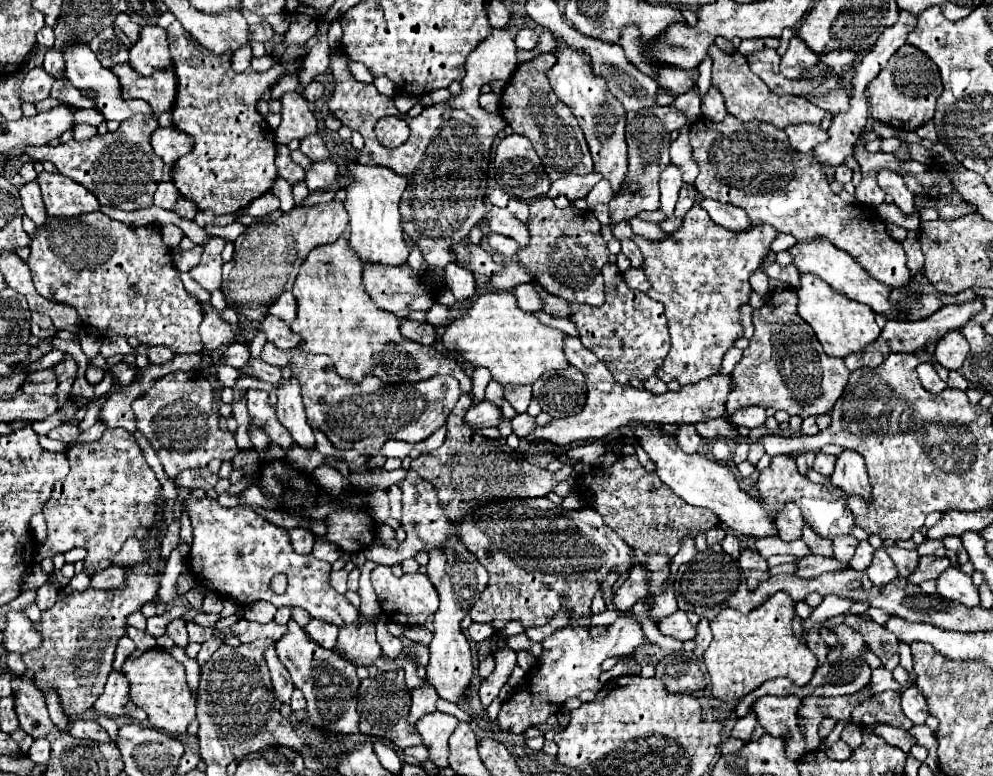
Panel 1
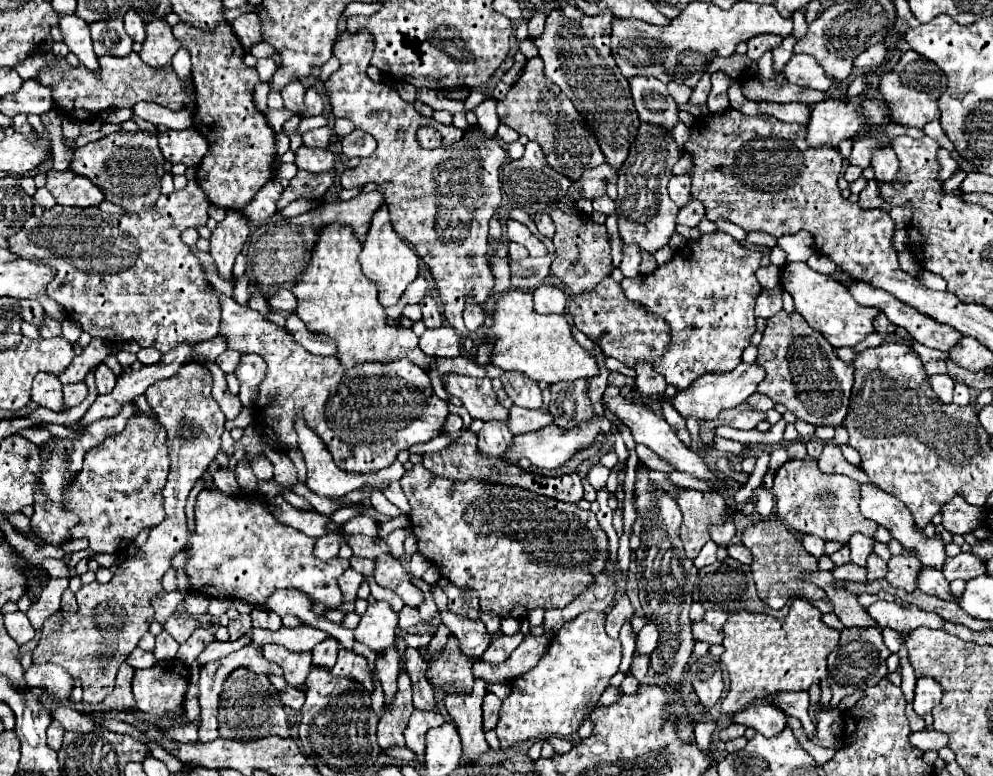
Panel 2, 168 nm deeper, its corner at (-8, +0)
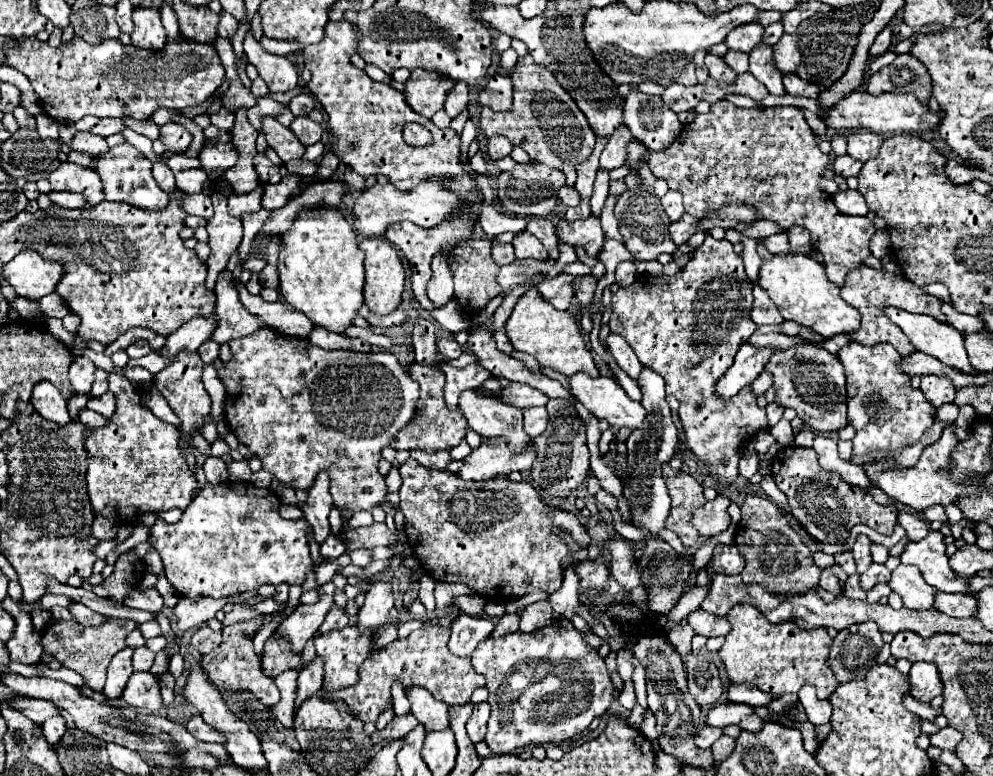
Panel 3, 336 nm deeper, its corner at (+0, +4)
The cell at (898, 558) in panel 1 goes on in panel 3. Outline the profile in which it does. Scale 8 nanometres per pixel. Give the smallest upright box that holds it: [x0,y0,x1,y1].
[933,590,973,618]

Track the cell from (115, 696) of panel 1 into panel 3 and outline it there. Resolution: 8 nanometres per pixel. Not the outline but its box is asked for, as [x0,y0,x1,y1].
[103,648,133,700]

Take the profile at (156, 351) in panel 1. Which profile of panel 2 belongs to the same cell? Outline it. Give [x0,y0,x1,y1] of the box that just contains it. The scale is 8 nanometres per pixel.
[137,348,161,364]

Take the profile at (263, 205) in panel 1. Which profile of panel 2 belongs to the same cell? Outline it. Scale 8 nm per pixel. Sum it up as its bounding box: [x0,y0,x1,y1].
[277,170,331,208]

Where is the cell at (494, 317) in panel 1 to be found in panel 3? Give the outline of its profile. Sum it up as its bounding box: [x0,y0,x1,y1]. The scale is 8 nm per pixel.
[505,288,599,378]

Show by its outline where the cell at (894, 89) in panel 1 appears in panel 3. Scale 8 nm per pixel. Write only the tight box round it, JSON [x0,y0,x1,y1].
[867,54,931,106]

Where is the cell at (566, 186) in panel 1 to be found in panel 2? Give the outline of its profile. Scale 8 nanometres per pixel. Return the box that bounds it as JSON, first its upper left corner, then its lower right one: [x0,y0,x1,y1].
[569,162,617,200]

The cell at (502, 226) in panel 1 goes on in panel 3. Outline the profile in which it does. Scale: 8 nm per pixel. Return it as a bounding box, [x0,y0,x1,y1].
[513,230,547,260]

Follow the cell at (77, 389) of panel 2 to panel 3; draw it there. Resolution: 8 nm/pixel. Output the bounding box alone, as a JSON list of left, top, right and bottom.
[69,356,95,394]

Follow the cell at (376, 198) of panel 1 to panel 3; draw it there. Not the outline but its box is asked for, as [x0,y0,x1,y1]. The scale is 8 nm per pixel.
[359,236,405,314]

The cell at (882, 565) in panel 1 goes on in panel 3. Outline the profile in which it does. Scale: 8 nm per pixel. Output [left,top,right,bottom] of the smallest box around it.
[889,564,935,608]

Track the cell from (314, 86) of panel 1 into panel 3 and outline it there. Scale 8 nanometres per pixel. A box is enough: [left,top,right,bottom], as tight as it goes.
[289,92,315,116]

